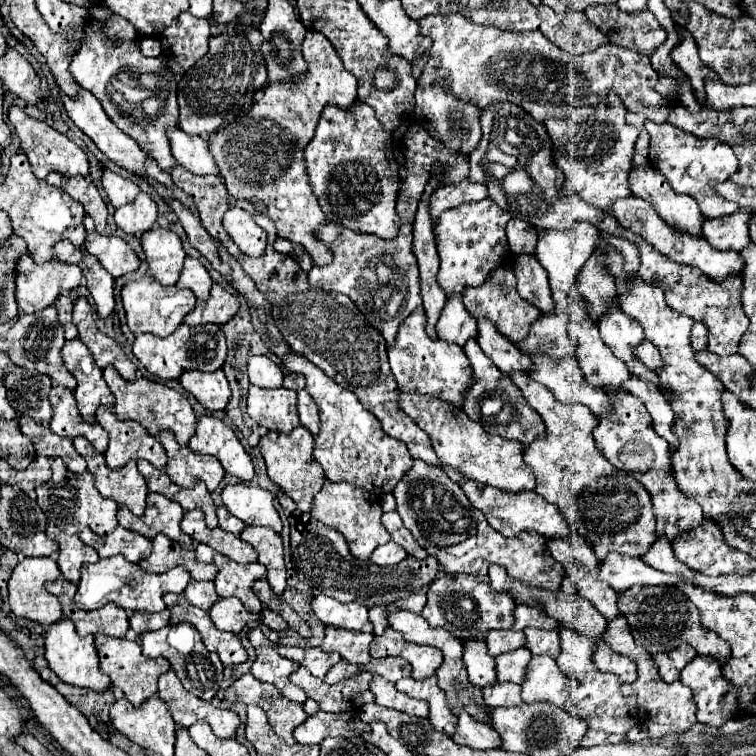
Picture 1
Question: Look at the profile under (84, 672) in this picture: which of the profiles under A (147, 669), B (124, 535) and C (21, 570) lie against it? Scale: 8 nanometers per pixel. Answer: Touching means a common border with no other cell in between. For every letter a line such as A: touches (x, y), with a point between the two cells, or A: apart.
A: touches (99, 664)
B: apart
C: touches (54, 623)

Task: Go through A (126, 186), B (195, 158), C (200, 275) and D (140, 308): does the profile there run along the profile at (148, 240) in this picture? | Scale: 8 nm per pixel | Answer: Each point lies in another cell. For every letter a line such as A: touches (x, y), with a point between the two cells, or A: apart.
A: apart
B: apart
C: touches (181, 270)
D: touches (160, 281)

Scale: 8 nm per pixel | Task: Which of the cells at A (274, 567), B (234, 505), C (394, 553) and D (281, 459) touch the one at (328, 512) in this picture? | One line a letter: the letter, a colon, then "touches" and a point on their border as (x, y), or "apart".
A: apart
B: apart
C: touches (378, 546)
D: touches (316, 494)

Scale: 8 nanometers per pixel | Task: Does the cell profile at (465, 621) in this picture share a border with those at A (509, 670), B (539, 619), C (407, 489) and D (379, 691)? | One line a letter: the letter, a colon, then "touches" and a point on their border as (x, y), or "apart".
A: apart
B: touches (513, 616)
C: touches (464, 573)
D: apart

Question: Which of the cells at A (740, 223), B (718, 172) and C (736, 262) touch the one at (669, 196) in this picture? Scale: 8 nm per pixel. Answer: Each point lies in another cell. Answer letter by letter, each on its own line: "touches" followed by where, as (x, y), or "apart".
A: touches (700, 227)
B: touches (677, 192)
C: touches (663, 218)

